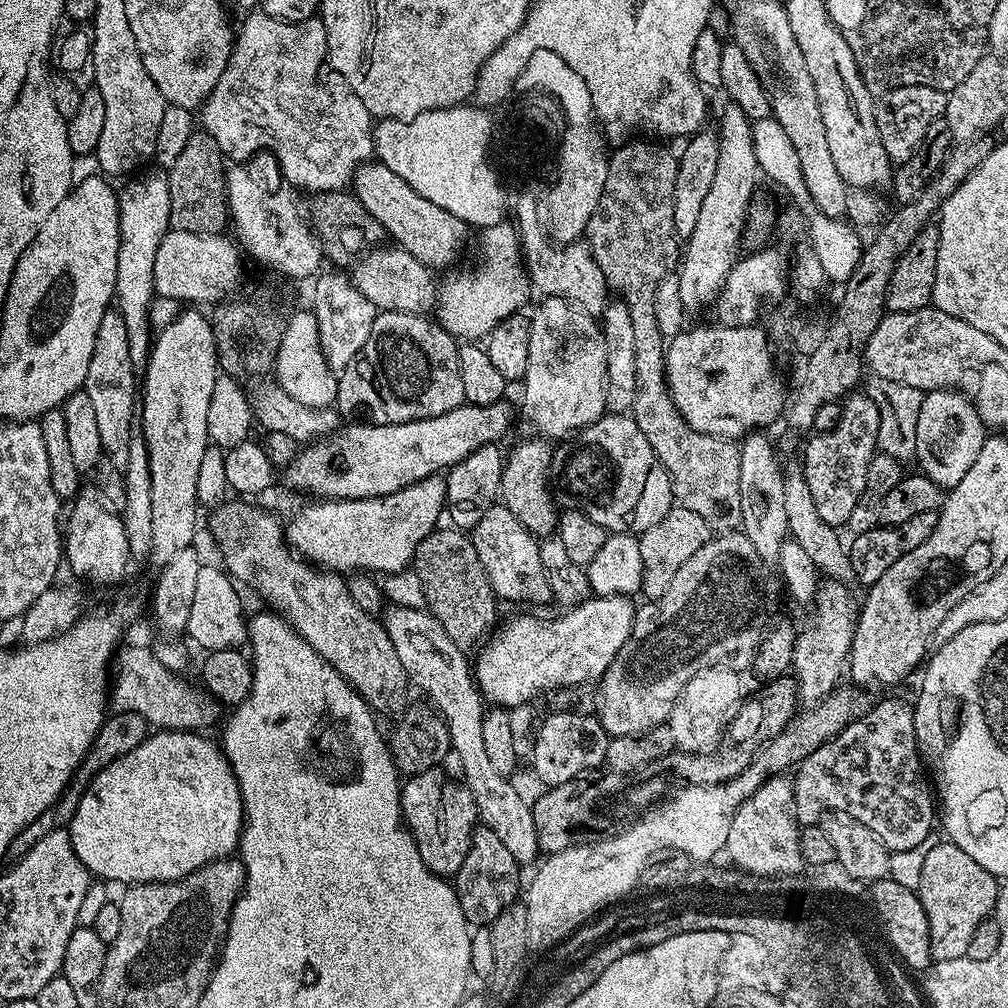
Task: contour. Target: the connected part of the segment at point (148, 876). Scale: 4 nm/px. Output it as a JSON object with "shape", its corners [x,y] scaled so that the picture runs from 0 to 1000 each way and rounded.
{"shape":[[[155,724],[142,734],[133,744],[121,748],[121,752],[110,754],[100,766],[87,775],[79,787],[79,795],[71,805],[71,814],[65,819],[73,847],[92,870],[100,874],[116,873],[122,879],[133,877],[168,877],[170,873],[180,873],[185,867],[196,863],[213,853],[229,850],[237,842],[238,826],[242,823],[242,797],[238,791],[238,781],[230,767],[228,754],[222,750],[221,741],[213,733],[205,734],[205,729],[194,724]]]}

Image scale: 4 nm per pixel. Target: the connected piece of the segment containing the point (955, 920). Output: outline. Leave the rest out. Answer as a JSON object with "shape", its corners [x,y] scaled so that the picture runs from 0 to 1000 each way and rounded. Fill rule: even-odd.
{"shape":[[[936,835],[922,840],[917,845],[921,854],[917,857],[916,888],[917,902],[919,903],[919,915],[923,919],[923,942],[925,943],[926,953],[945,952],[959,948],[960,939],[962,938],[962,930],[965,929],[966,923],[978,912],[981,912],[987,906],[988,892],[992,886],[992,877],[989,870],[982,868],[958,843],[950,843],[943,835]]]}

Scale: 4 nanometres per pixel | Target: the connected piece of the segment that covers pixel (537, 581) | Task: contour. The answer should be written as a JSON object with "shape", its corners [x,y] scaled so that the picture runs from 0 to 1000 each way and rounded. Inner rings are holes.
{"shape":[[[490,502],[478,510],[478,518],[467,525],[470,546],[474,546],[474,558],[482,565],[486,581],[497,596],[509,595],[516,599],[540,599],[548,595],[548,586],[544,583],[544,574],[536,553],[536,536],[506,510],[499,502]]]}

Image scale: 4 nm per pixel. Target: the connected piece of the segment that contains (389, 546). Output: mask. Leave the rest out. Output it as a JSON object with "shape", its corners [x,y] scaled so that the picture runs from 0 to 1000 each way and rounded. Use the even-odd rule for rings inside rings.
{"shape":[[[436,471],[424,472],[414,480],[404,480],[390,492],[376,492],[362,496],[317,496],[306,498],[299,512],[294,512],[284,524],[284,536],[301,555],[313,558],[322,564],[336,569],[348,569],[354,565],[366,568],[392,569],[404,564],[417,537],[424,534],[438,519],[444,494],[443,475]]]}

